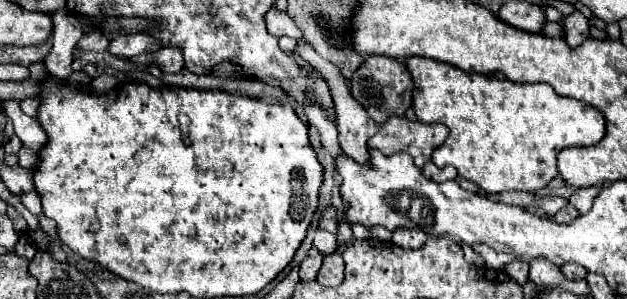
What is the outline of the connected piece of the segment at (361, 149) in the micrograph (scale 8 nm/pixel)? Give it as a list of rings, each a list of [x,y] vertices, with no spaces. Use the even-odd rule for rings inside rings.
[[[299,40],[295,54],[303,56],[303,60],[307,60],[307,64],[315,64],[315,68],[319,68],[319,72],[323,72],[323,76],[327,76],[327,84],[331,84],[331,98],[335,100],[335,114],[337,114],[337,130],[339,130],[339,146],[341,150],[351,156],[355,162],[365,164],[367,162],[367,140],[369,136],[373,136],[377,132],[377,124],[371,120],[371,116],[367,116],[367,110],[351,96],[343,74],[339,74],[339,68],[335,68],[329,60],[323,60],[323,56],[319,56],[309,42]]]

